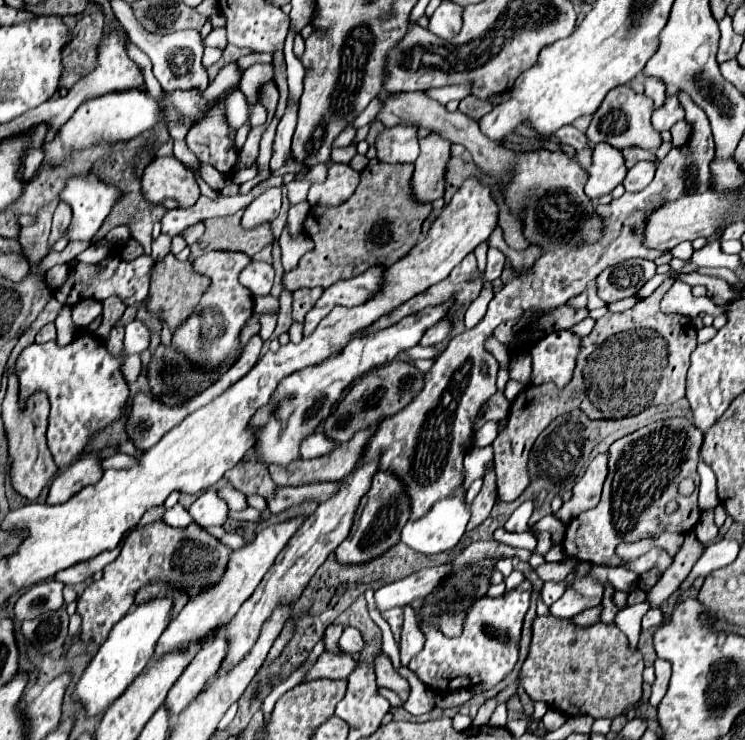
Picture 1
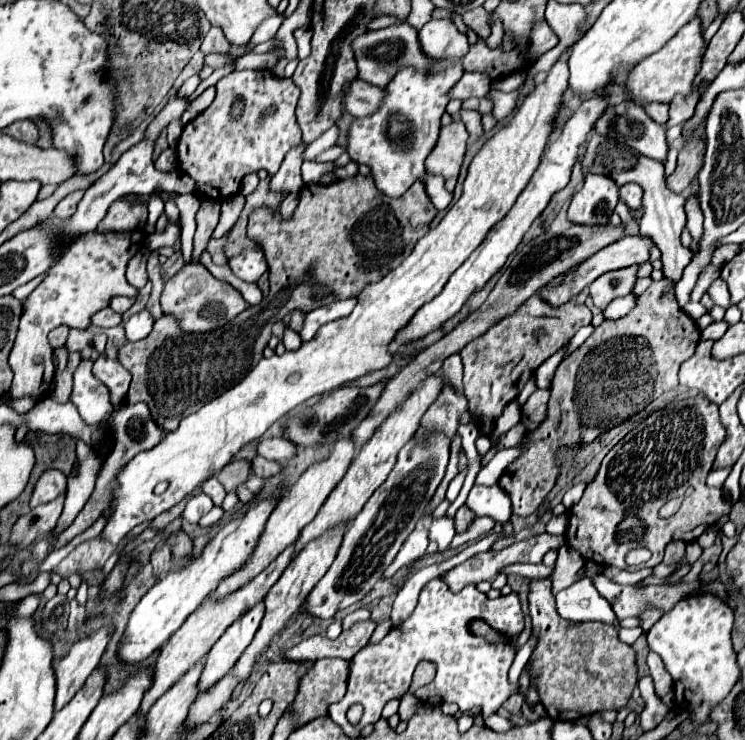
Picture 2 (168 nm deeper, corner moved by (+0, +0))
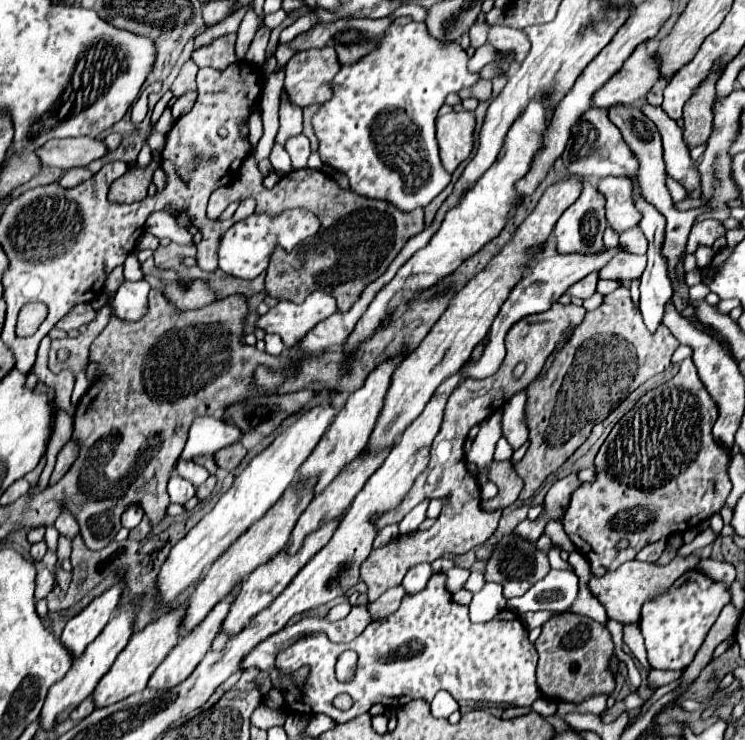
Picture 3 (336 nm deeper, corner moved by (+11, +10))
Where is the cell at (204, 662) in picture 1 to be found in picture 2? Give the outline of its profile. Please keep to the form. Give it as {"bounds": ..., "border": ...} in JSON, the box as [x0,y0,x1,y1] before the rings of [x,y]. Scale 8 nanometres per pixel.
{"bounds":[199,601,265,691],"border":[[[259,601],[251,611],[247,611],[247,615],[243,615],[243,619],[237,619],[221,635],[221,639],[213,645],[213,649],[207,655],[207,663],[199,681],[201,691],[211,687],[231,671],[231,667],[237,663],[245,647],[253,641],[263,615],[265,615],[265,603]]]}

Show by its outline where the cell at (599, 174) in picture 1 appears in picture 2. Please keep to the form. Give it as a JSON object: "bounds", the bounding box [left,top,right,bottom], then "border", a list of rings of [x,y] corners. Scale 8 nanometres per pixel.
{"bounds":[569,175,619,225],"border":[[[585,175],[585,185],[573,195],[569,221],[575,225],[607,225],[619,201],[619,187],[605,175]]]}

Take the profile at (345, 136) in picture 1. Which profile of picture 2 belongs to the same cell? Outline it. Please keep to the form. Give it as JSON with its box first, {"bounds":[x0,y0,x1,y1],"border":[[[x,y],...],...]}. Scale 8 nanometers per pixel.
{"bounds":[213,193,245,237],"border":[[[241,193],[233,195],[233,197],[229,197],[221,203],[221,219],[219,219],[219,225],[213,231],[213,237],[223,237],[233,227],[243,205],[245,205],[245,197]]]}

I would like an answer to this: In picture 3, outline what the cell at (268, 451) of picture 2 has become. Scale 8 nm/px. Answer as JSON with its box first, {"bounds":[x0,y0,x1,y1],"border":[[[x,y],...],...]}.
{"bounds":[180,417,242,459],"border":[[[198,417],[188,433],[186,449],[180,459],[194,459],[196,455],[212,455],[218,449],[242,441],[242,431],[234,423],[224,423],[218,417]]]}

